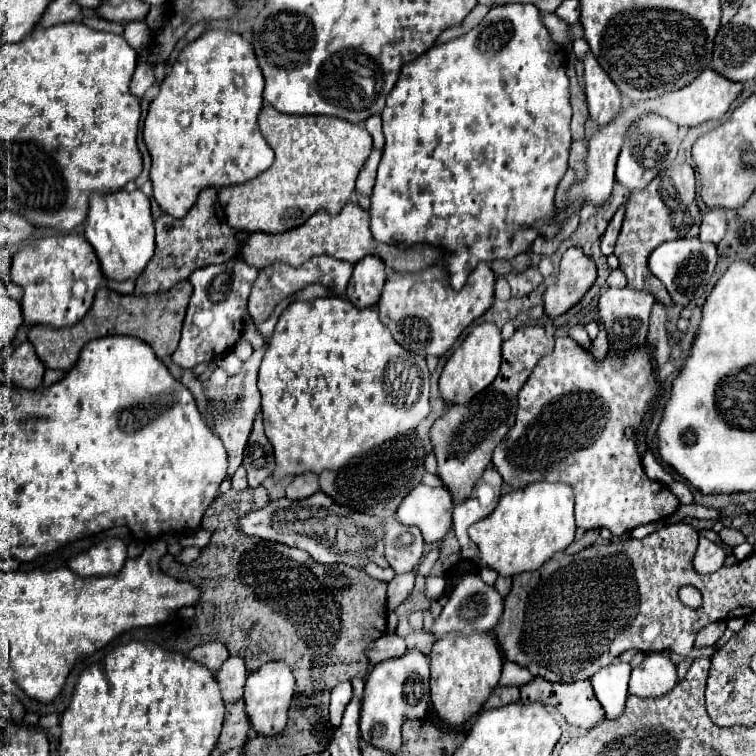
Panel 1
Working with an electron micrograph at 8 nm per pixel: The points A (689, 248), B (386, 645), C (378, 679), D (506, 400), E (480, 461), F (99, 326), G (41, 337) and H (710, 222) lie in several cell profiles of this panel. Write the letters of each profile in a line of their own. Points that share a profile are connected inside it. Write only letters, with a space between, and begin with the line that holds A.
A
B
C
D E
F G
H

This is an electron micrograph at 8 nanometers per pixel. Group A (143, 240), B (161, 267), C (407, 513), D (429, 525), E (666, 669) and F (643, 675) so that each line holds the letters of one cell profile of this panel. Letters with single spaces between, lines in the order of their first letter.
A
B
C D
E F

